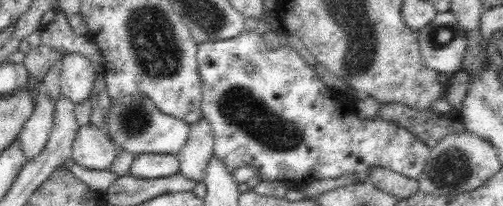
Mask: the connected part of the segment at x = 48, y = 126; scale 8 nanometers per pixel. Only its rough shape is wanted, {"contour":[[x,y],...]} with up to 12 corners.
{"contour":[[36,79],[35,110],[16,136],[25,163],[41,154],[54,124]]}

